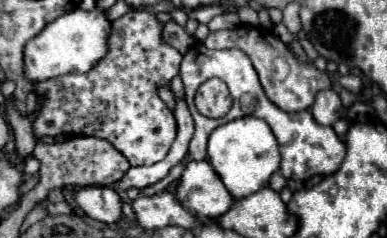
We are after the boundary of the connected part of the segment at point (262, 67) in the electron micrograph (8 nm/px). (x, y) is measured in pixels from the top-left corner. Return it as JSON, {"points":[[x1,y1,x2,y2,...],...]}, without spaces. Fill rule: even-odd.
{"points":[[234,27,234,29,222,29,222,31,212,31,204,45,208,49,230,49,230,47,236,47,240,51,244,51,252,63,254,63,254,69,256,73,260,75,260,83,262,83,262,89,266,93,266,97,278,105,280,109,288,111,288,113,296,113,296,111,304,111,308,109,312,103,314,103,314,97,320,89,326,89,330,87,330,79,326,73,320,73,316,71,314,67,310,65,304,65,300,61,296,61,296,57,292,55,292,51,286,49,286,44,280,39,276,39,270,31,266,29,260,29,260,27]]}

